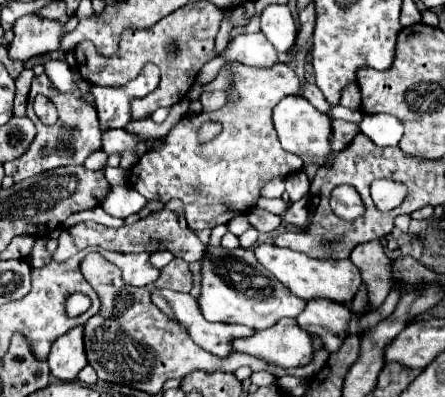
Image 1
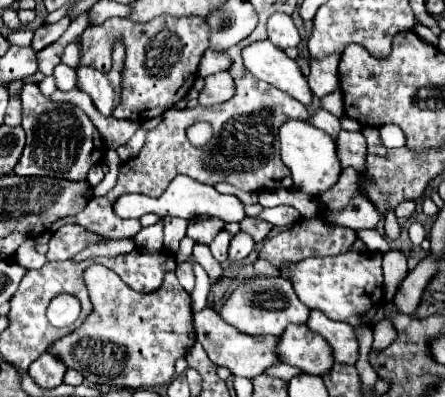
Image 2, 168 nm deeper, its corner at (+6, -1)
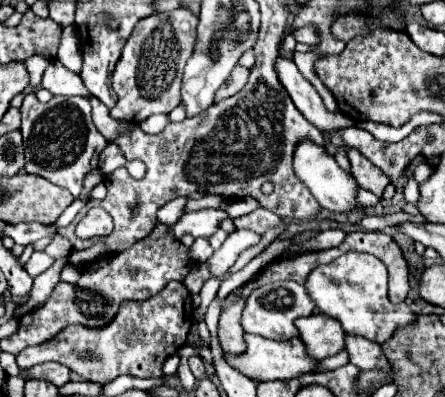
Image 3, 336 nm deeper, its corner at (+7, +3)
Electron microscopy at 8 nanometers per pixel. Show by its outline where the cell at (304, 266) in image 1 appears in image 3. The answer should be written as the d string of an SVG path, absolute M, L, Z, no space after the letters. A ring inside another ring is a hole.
M346 252L342 254L340 258L336 258L334 262L330 264L324 264L324 266L318 266L306 280L306 290L308 294L312 296L312 300L316 302L316 306L320 308L320 312L336 318L344 332L346 334L352 334L352 336L362 336L366 340L372 340L372 342L378 342L378 344L384 344L388 338L392 338L392 334L398 330L398 328L404 328L408 324L414 324L416 322L416 314L406 306L406 304L392 304L388 300L388 272L384 268L384 264L376 258L376 256L370 256L370 254L360 254L360 252Z

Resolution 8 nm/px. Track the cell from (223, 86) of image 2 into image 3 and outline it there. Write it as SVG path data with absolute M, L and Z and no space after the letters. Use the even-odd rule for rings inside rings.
M236 66L236 68L232 70L230 78L228 78L228 80L222 84L222 88L216 92L216 102L224 100L224 98L230 98L230 96L234 96L236 92L240 92L240 90L244 88L246 80L248 80L248 74L250 74L248 68Z

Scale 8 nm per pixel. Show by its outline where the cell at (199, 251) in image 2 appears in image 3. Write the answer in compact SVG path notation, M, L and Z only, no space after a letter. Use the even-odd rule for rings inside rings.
M202 262L202 264L198 264L198 268L192 268L192 272L188 274L188 278L184 280L184 286L190 290L190 294L196 294L196 292L200 292L202 284L204 284L210 276L212 276L212 274L210 274L208 266Z

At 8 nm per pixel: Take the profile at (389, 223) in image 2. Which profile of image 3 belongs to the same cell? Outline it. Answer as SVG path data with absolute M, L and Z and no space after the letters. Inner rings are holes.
M354 148L348 152L348 160L350 160L350 174L356 178L358 186L364 190L370 190L376 196L382 196L384 188L390 182L388 176L384 176L384 172L380 172L380 168L376 168L372 162L368 162Z

